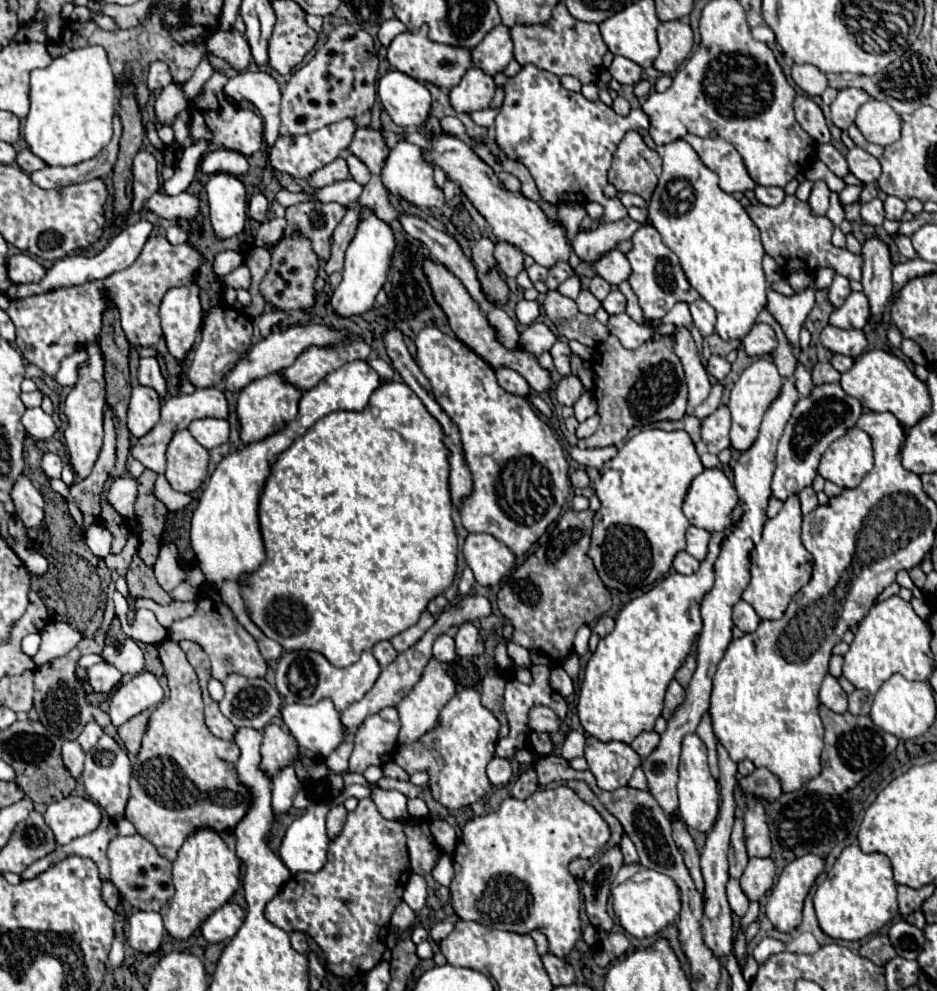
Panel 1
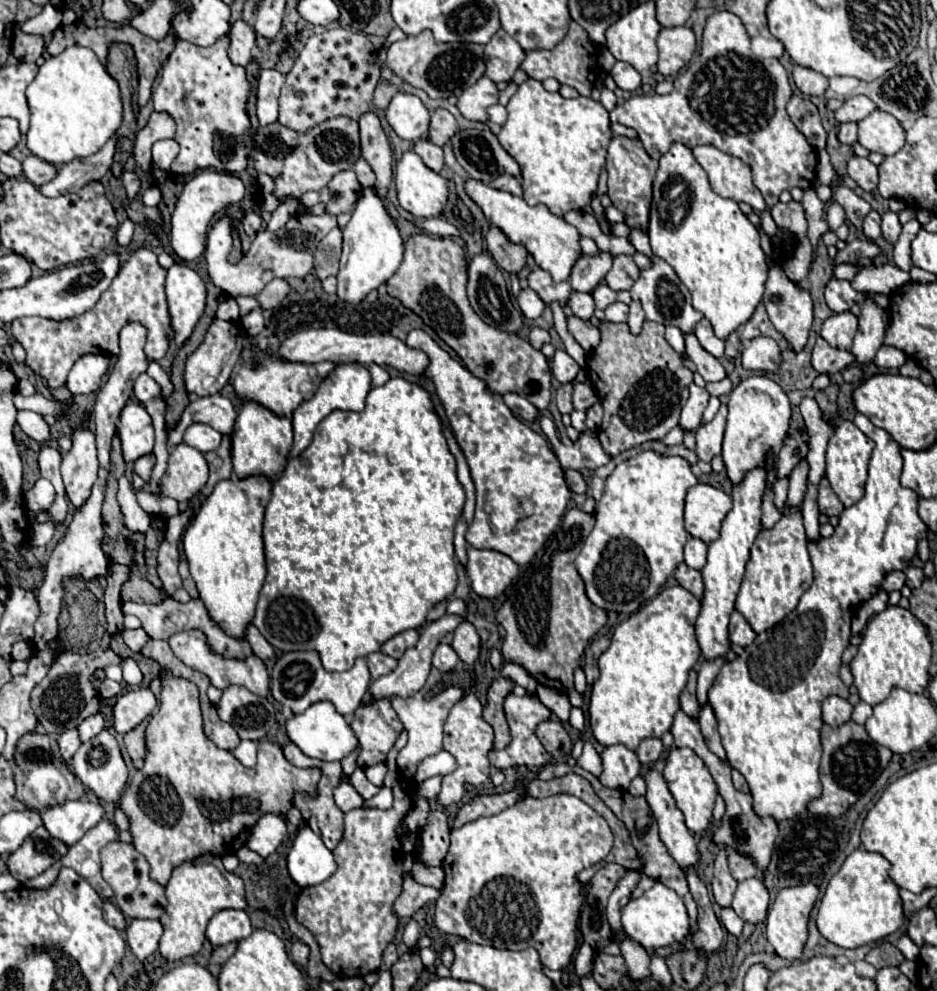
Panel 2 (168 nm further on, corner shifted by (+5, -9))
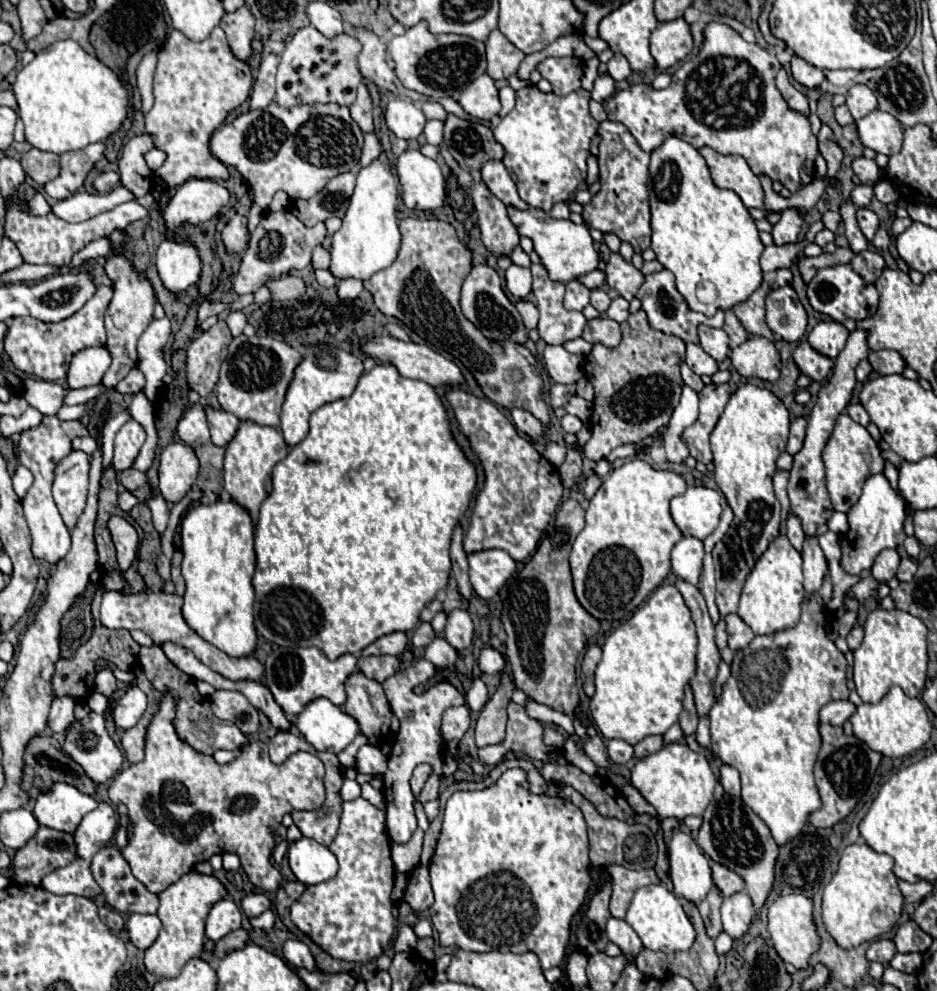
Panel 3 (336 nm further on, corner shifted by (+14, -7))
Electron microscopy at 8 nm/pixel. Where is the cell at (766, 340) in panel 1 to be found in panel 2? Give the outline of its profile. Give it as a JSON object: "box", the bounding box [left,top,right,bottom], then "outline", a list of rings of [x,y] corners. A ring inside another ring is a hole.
{"box":[742,337,780,371],"outline":[[[756,337],[742,351],[742,367],[750,371],[776,371],[780,363],[780,347],[770,337]]]}

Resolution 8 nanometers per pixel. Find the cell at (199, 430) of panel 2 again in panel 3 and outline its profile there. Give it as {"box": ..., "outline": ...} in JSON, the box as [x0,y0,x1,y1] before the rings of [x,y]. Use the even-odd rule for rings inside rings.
{"box":[177,405,209,447],"outline":[[[191,405],[179,425],[177,425],[177,435],[183,443],[187,443],[189,447],[199,447],[203,443],[209,441],[209,427],[207,427],[207,417],[203,413],[201,405]]]}

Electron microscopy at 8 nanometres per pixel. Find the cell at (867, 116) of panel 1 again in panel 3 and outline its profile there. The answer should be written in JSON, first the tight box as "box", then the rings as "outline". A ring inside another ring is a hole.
{"box":[855,109,903,155],"outline":[[[875,109],[867,117],[859,119],[855,125],[857,125],[859,141],[865,147],[873,149],[875,153],[893,155],[901,151],[903,129],[901,129],[901,123],[893,115]]]}

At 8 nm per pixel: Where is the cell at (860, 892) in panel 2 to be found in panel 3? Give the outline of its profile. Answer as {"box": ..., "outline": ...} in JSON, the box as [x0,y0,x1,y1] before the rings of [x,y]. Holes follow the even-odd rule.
{"box":[821,843,903,949],"outline":[[[867,843],[849,845],[839,861],[839,867],[833,879],[823,889],[821,917],[827,933],[843,949],[857,947],[865,941],[879,939],[883,933],[889,933],[903,907],[903,895],[897,887],[897,877],[893,875],[893,859],[889,855],[873,851]]]}

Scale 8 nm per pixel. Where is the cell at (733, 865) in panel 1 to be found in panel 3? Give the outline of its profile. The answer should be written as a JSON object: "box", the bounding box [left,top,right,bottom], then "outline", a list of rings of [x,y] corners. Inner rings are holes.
{"box":[697,885,723,937],"outline":[[[713,885],[713,889],[707,893],[707,897],[697,905],[703,921],[705,921],[705,929],[707,929],[707,935],[709,937],[717,937],[723,929],[721,925],[721,915],[719,915],[719,907],[723,903],[723,897],[719,893],[719,889]]]}

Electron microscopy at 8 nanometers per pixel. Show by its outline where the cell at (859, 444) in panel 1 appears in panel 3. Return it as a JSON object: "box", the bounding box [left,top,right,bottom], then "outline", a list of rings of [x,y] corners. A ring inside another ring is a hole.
{"box":[823,413,885,513],"outline":[[[841,413],[837,417],[835,429],[823,449],[823,463],[825,463],[825,473],[827,473],[827,491],[829,491],[833,509],[845,513],[845,511],[849,511],[851,505],[857,503],[865,477],[869,477],[873,473],[881,473],[885,461],[881,457],[877,443],[867,433],[867,429],[857,425],[847,413]]]}

